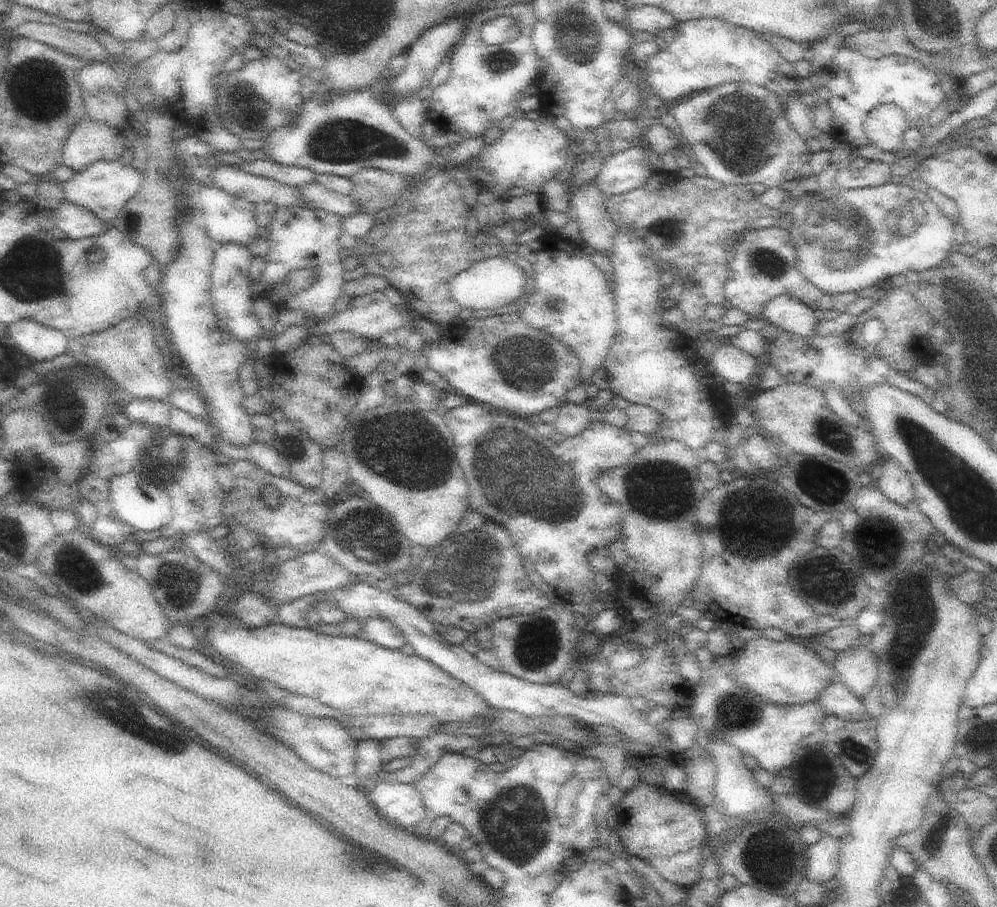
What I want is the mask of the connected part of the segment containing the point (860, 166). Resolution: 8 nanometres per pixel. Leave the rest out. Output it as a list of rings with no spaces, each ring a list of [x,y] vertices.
[[[855,156],[848,168],[837,173],[835,185],[838,188],[858,189],[878,187],[891,180],[895,178],[889,164]]]

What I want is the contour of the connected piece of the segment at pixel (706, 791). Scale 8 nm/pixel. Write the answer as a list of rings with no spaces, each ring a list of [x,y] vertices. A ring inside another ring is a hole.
[[[694,745],[688,752],[684,753],[687,756],[687,761],[684,762],[684,771],[688,775],[688,789],[687,792],[690,796],[694,796],[702,806],[709,807],[714,802],[714,788],[715,780],[717,778],[716,762],[714,756],[702,745]]]

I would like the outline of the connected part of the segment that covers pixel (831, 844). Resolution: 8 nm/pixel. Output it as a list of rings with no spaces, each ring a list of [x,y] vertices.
[[[825,834],[807,848],[806,878],[816,884],[834,879],[840,868],[840,839]]]

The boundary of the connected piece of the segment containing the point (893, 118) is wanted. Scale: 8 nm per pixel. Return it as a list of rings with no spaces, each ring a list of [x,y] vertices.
[[[880,104],[868,114],[864,124],[866,136],[884,152],[905,150],[904,132],[911,127],[909,118],[896,104]]]

